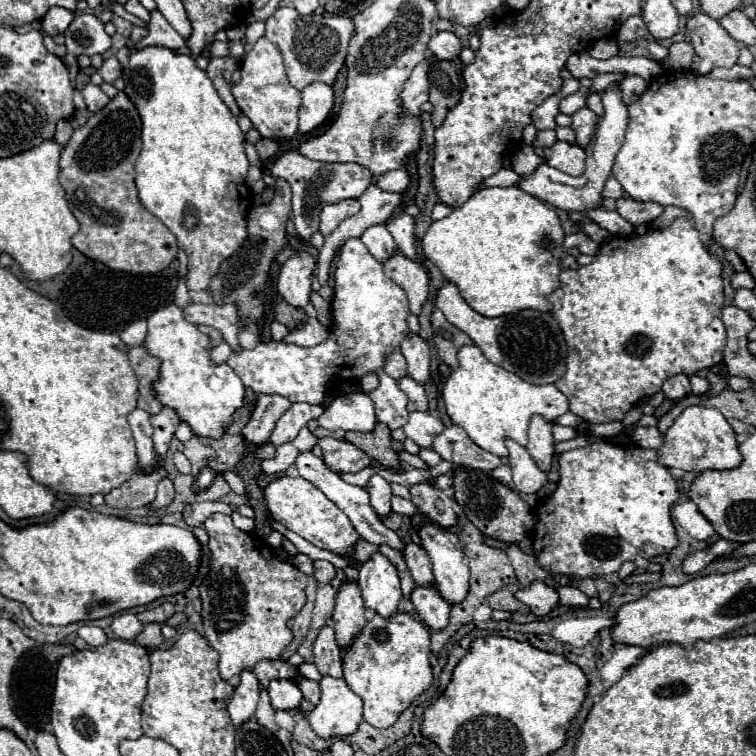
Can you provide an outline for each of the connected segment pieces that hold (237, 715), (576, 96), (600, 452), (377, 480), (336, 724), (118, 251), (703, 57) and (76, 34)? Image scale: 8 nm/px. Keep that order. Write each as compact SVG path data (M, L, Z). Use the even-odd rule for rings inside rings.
M251 671L241 673L241 685L235 689L235 693L229 701L229 707L227 707L229 717L235 727L241 727L247 719L253 717L261 689L263 687L259 685L257 677Z
M575 91L575 93L567 95L565 99L561 99L561 105L559 105L559 109L565 115L573 115L575 111L579 111L583 107L585 107L585 93L583 91Z
M599 441L581 449L561 453L559 461L559 487L543 505L537 507L533 549L539 567L555 575L567 575L573 579L595 579L599 575L617 573L625 561L665 555L677 545L677 535L671 521L671 507L679 499L679 491L669 469L657 463L655 449L623 449L619 445Z
M373 475L367 483L367 491L369 491L369 497L371 497L371 507L375 509L375 513L379 515L379 519L385 519L389 517L391 513L391 485L381 477L381 475Z
M323 677L321 701L307 715L311 729L323 737L347 737L353 735L363 721L363 701L347 687L345 679Z
M119 91L107 107L99 113L91 115L89 121L75 129L67 147L61 151L59 163L59 181L67 193L69 209L79 221L81 229L73 235L73 247L79 249L93 261L103 263L109 269L125 271L125 273L159 273L169 267L169 263L177 257L177 239L175 235L155 217L151 215L139 201L135 189L135 161L141 153L141 117L133 105L133 101Z
M705 13L687 17L689 39L695 49L691 69L699 75L707 75L713 67L733 67L739 57L739 43Z
M83 13L77 15L71 21L71 27L65 31L65 47L67 55L63 57L63 63L69 67L73 77L79 71L77 65L77 55L95 55L95 53L105 53L111 47L111 37L105 33L103 23L93 15L93 13Z

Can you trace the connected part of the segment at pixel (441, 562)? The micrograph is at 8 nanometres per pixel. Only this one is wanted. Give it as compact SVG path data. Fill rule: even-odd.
M427 523L419 531L421 547L427 551L439 595L449 603L461 603L469 591L469 567L459 537L439 525Z

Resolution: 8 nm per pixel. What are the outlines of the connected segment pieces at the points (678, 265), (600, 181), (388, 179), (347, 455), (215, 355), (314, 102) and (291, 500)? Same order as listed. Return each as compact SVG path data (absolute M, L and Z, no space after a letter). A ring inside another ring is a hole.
M683 217L683 219L675 219L675 223L671 223L665 229L653 229L647 231L645 235L637 235L633 239L625 239L625 237L613 237L611 241L607 241L605 245L601 245L599 253L595 255L595 259L589 265L583 265L579 269L563 269L561 271L561 287L557 291L553 291L549 295L549 301L553 303L553 319L559 323L565 341L567 341L567 371L565 375L555 383L555 387L569 399L569 411L583 417L587 423L609 423L609 421L621 421L623 415L641 399L655 395L657 391L661 391L661 385L665 379L673 377L673 375L693 375L699 369L709 369L713 365L719 365L723 359L723 347L725 347L725 325L721 321L721 309L723 309L723 263L705 247L705 243L699 237L701 233L693 227L691 217Z
M613 83L611 87L607 87L603 91L603 107L605 107L605 113L595 127L591 143L585 147L587 163L585 163L585 173L581 177L565 175L559 169L553 169L547 163L541 163L533 173L521 175L517 181L517 187L541 201L545 201L553 207L559 207L559 209L565 209L565 211L585 211L591 207L599 207L603 201L603 197L601 197L603 185L605 185L607 177L611 175L613 161L617 157L619 147L623 145L623 135L625 135L625 129L629 123L629 113L627 113L627 105L621 99L619 83Z
M397 169L397 171L385 173L385 175L379 177L375 183L377 183L383 191L397 191L397 193L401 193L401 191L405 191L405 189L409 187L411 175L409 175L407 169Z
M323 437L318 440L323 453L323 461L333 471L341 473L357 473L371 463L371 457L357 449L353 443L337 437Z
M221 341L217 347L213 347L211 359L213 359L213 363L223 363L227 359L227 355L231 355L231 347L225 341Z
M311 83L303 89L303 103L299 107L299 133L305 135L321 125L333 107L333 89L325 83Z
M277 477L273 479L265 489L263 489L267 507L273 515L275 521L283 523L287 529L295 531L297 535L301 535L303 539L311 541L313 545L327 549L335 555L347 555L353 557L355 553L355 543L359 539L357 531L353 529L353 525L349 523L347 515L333 503L329 501L313 483L309 483L303 477Z

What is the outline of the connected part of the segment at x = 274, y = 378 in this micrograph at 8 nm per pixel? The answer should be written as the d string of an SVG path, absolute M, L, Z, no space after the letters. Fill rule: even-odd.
M347 239L335 261L335 297L331 301L333 331L327 341L315 347L299 347L283 341L259 343L251 351L233 353L227 363L241 377L245 387L257 395L281 395L291 403L305 401L323 405L327 387L337 379L357 379L367 373L379 377L379 387L369 393L375 403L377 421L385 423L391 431L403 427L409 419L407 395L399 389L397 381L389 377L383 367L391 353L399 351L401 341L409 335L407 315L409 301L405 291L395 285L385 273L383 263L373 259L361 239Z

